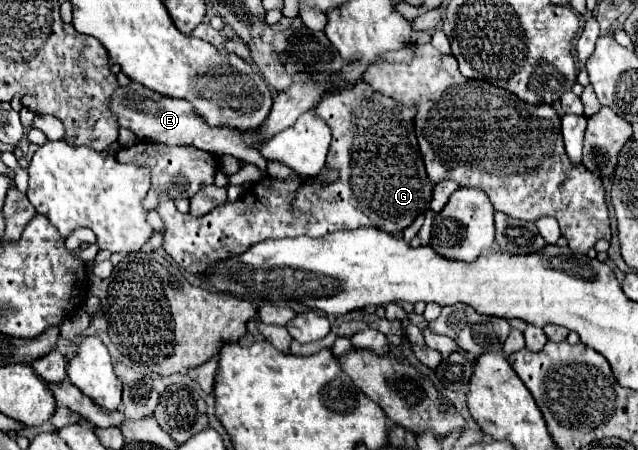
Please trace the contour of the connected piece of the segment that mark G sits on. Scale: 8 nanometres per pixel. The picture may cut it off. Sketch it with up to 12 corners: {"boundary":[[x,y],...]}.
{"boundary":[[365,80],[317,104],[339,180],[263,176],[201,218],[169,198],[191,274],[269,238],[405,230],[431,202],[417,108]]}

